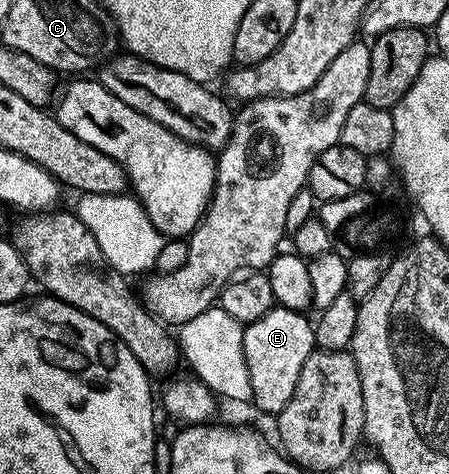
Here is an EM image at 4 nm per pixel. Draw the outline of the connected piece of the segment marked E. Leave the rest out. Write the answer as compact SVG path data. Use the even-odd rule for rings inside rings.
M274 306L263 318L244 325L243 354L251 378L251 404L261 412L276 414L291 402L303 362L315 351L315 328L305 312Z

